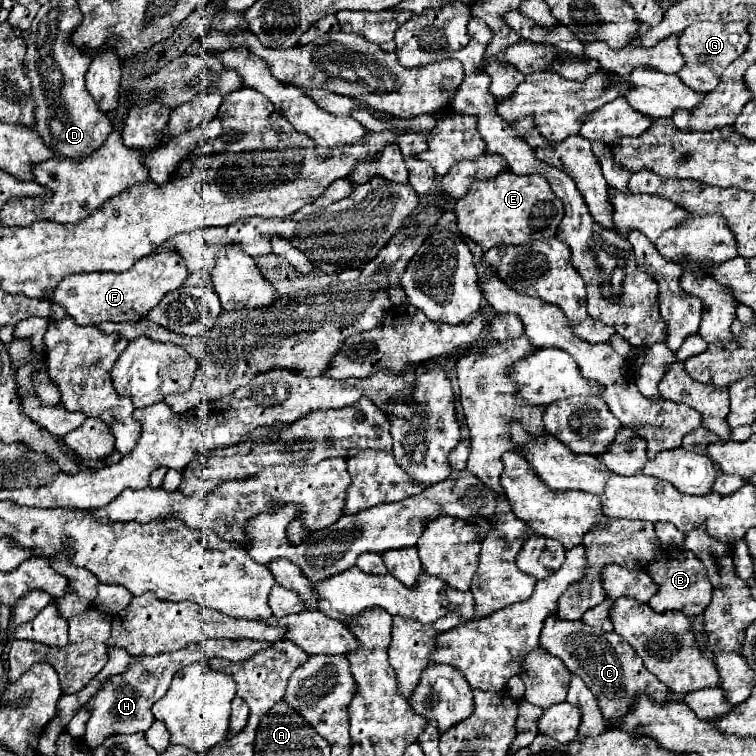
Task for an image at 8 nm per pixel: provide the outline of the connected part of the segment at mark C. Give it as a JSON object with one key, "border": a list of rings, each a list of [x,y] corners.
{"border":[[[552,613],[544,621],[540,647],[550,655],[560,657],[568,671],[578,675],[586,683],[586,687],[596,695],[606,721],[624,717],[636,693],[646,693],[656,701],[666,701],[668,697],[668,687],[664,687],[664,683],[660,685],[656,675],[646,671],[636,651],[614,631],[606,633],[600,631],[600,627],[588,627],[582,621],[562,621],[556,613]]]}

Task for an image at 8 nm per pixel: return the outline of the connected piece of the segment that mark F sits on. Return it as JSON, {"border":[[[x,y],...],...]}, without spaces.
{"border":[[[166,251],[160,255],[142,257],[122,273],[78,273],[64,277],[56,291],[48,295],[52,303],[60,303],[78,325],[96,325],[102,321],[140,321],[156,303],[172,289],[178,289],[188,277],[188,269],[180,255]]]}

